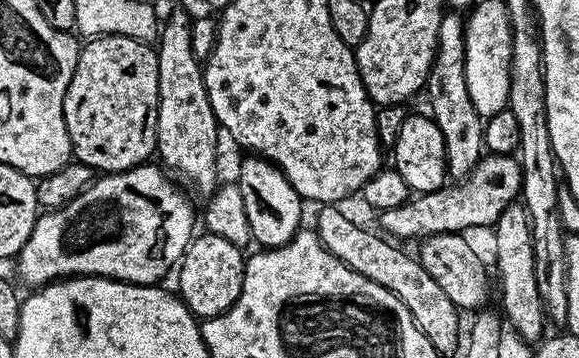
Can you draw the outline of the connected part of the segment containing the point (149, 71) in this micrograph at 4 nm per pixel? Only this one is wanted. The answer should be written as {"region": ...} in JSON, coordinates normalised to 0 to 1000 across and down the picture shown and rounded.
{"region":[[[183,92],[173,103],[152,106],[138,128],[133,154],[133,184],[130,209],[116,243],[116,265],[109,277],[109,332],[116,344],[116,377],[126,402],[126,439],[147,461],[155,461],[162,478],[176,486],[211,483],[216,472],[228,472],[233,461],[249,461],[266,436],[271,413],[271,302],[275,299],[275,176],[271,173],[271,142],[263,123],[249,115],[235,115],[231,103],[212,98],[192,98]]]}

